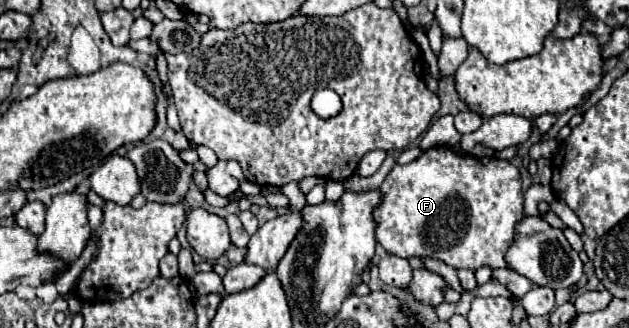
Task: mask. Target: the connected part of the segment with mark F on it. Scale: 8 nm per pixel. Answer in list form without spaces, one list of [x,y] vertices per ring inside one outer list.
[[[432,147],[428,151],[424,151],[416,161],[408,163],[408,165],[394,165],[394,169],[390,171],[390,175],[384,179],[384,183],[380,185],[380,191],[384,193],[384,201],[382,205],[376,209],[376,221],[378,221],[378,227],[376,227],[376,241],[392,255],[398,255],[398,257],[430,257],[430,259],[438,259],[438,261],[444,261],[448,267],[452,269],[470,269],[470,271],[476,271],[480,267],[508,267],[506,261],[504,261],[504,255],[506,255],[506,249],[510,247],[510,243],[514,241],[514,225],[522,219],[524,215],[524,207],[522,207],[522,191],[520,191],[520,173],[518,169],[510,163],[510,161],[504,161],[504,159],[494,159],[494,157],[474,157],[474,155],[458,155],[450,149],[444,149],[444,147]]]

